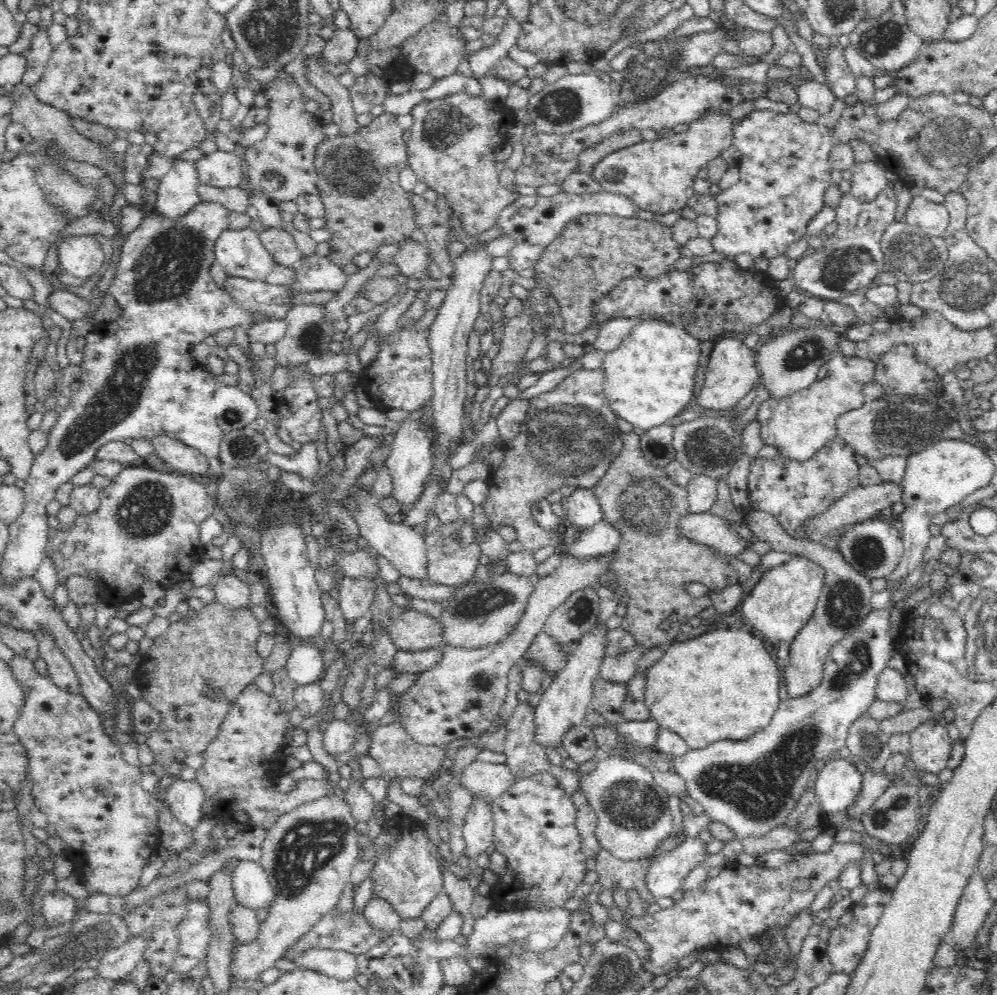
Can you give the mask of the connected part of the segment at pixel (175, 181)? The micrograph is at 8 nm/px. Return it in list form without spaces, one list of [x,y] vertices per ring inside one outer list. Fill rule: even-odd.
[[[192,161],[173,162],[169,172],[162,176],[151,212],[156,212],[158,218],[172,221],[188,214],[200,203],[196,191],[198,182]]]

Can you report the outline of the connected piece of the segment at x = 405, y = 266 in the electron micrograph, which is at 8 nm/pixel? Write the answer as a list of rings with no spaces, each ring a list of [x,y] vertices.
[[[408,236],[408,238],[402,238],[402,240],[398,240],[398,250],[396,250],[396,254],[393,256],[393,260],[395,264],[400,268],[402,274],[407,275],[408,277],[415,277],[416,279],[422,279],[426,276],[427,272],[427,255],[426,255],[426,247],[416,241],[416,239]]]

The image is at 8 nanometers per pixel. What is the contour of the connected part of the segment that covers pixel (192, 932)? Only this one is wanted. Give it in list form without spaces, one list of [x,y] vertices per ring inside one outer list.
[[[205,900],[193,901],[183,923],[177,928],[177,935],[181,937],[181,947],[173,966],[173,972],[188,973],[198,962],[206,958],[206,944],[208,944],[207,908]]]

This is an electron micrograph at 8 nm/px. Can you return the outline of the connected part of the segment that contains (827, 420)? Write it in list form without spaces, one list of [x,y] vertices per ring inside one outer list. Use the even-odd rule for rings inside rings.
[[[836,350],[827,359],[821,376],[814,381],[814,384],[789,399],[774,400],[774,402],[767,399],[757,406],[755,420],[760,424],[758,435],[762,439],[762,446],[776,448],[784,459],[800,463],[810,460],[837,435],[836,418],[864,404],[860,387],[864,382],[873,380],[875,368],[876,365],[872,361],[860,358],[858,355],[846,356],[842,351]]]

